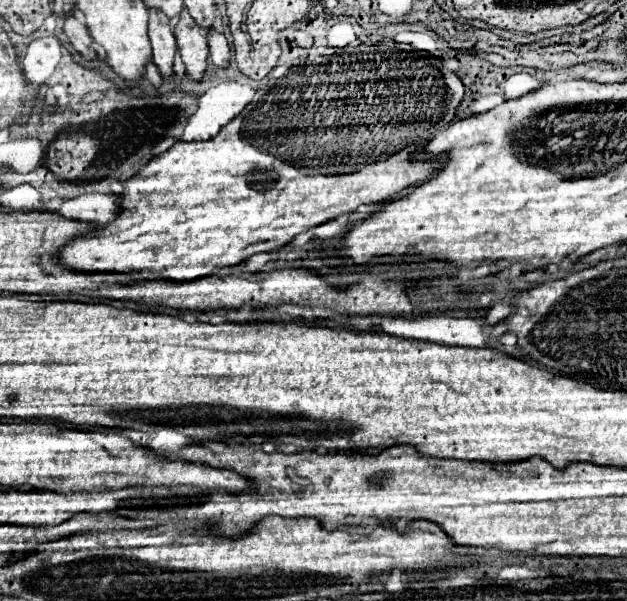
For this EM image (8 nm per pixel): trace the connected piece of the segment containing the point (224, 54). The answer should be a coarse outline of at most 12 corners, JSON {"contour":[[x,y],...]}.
{"contour":[[216,28],[208,34],[210,60],[216,68],[230,66],[230,46]]}

